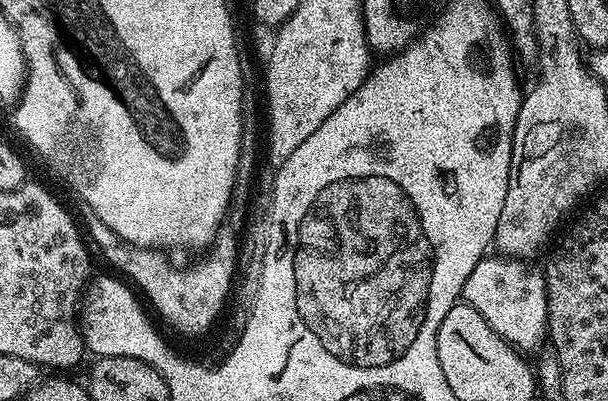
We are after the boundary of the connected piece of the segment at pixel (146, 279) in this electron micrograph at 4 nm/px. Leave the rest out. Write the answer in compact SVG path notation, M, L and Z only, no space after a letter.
M82 205L80 211L83 221L81 224L84 229L86 224L85 232L88 237L90 232L89 240L91 242L94 240L98 244L98 249L106 256L108 264L115 265L119 269L117 272L123 278L133 282L137 292L145 298L148 305L150 300L149 308L155 314L158 312L176 332L183 333L186 337L198 337L201 333L206 335L215 328L214 320L218 316L219 318L223 316L224 306L231 296L231 285L234 282L234 273L237 271L240 234L244 226L241 220L227 220L214 236L209 248L199 256L203 257L191 269L177 269L162 254L165 252L161 248L128 243L120 239L120 235L116 235L116 231L108 227L108 223L100 223L100 215L96 215L92 207Z

